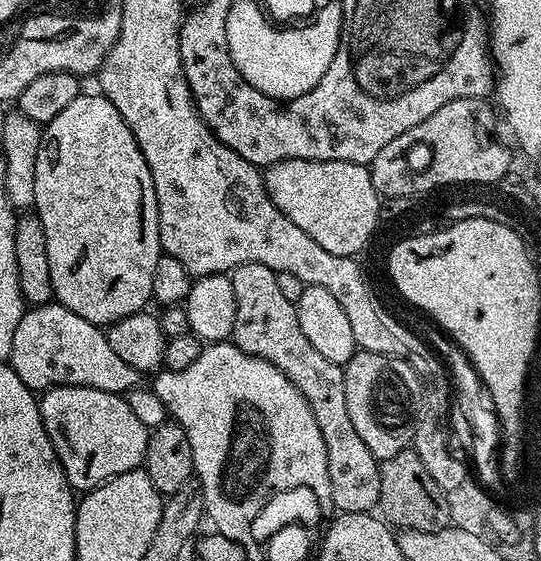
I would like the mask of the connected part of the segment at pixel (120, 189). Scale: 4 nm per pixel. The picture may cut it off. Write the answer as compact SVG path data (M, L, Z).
M82 93L55 117L55 121L44 124L39 145L39 157L35 157L35 214L43 225L43 232L47 243L47 265L51 265L51 285L53 298L61 303L71 313L79 313L83 321L91 321L102 329L123 321L123 317L131 317L136 311L146 310L147 304L153 298L151 277L155 277L155 265L161 256L161 234L159 233L159 209L155 201L155 185L151 181L151 169L147 169L147 161L119 109L111 105L111 101L100 93L88 95Z

